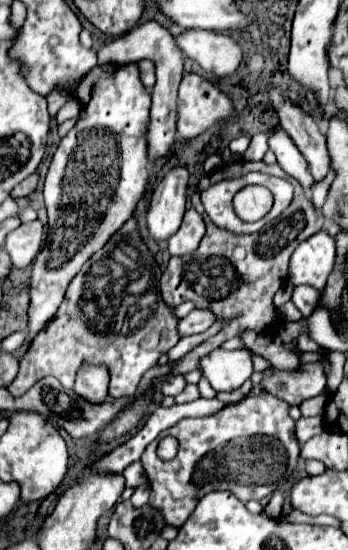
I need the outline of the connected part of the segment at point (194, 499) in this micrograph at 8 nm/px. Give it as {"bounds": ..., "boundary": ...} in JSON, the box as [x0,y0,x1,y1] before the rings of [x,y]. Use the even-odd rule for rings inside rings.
{"bounds":[140,393,300,527],"boundary":[[[260,393],[246,397],[236,405],[226,405],[212,415],[184,419],[160,433],[160,437],[146,447],[140,459],[150,483],[148,503],[156,505],[164,513],[168,525],[182,527],[198,501],[214,489],[228,489],[242,503],[250,499],[260,501],[280,489],[282,481],[292,475],[300,459],[300,443],[288,409],[290,405],[286,401],[280,401],[270,393]],[[166,435],[174,435],[180,441],[178,455],[168,463],[156,457],[156,445]],[[214,455],[218,465],[216,473]]]}

